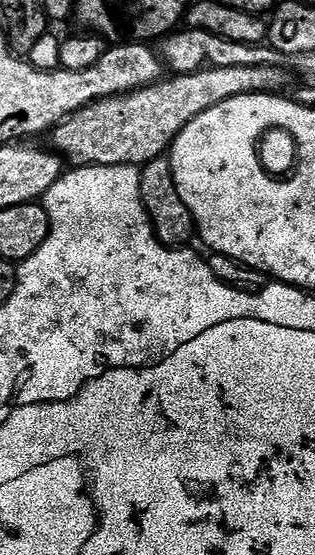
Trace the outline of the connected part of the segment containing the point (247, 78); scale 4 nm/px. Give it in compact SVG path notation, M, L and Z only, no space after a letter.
M228 66L227 68L203 68L200 72L171 75L157 84L149 84L146 88L138 88L135 92L124 92L120 96L109 96L103 100L92 102L80 110L76 110L67 120L60 121L49 133L49 143L53 151L62 157L67 165L76 168L89 168L91 164L100 166L120 166L128 164L141 166L148 161L163 155L174 143L174 139L204 110L212 110L212 106L220 106L220 102L228 102L228 98L247 96L264 92L278 94L286 84L287 73L276 66Z

